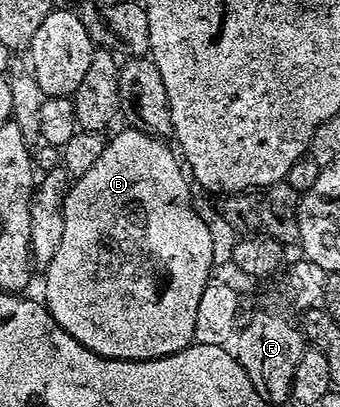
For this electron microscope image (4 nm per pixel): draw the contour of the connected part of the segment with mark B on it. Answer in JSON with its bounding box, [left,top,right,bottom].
[43,129,215,360]

